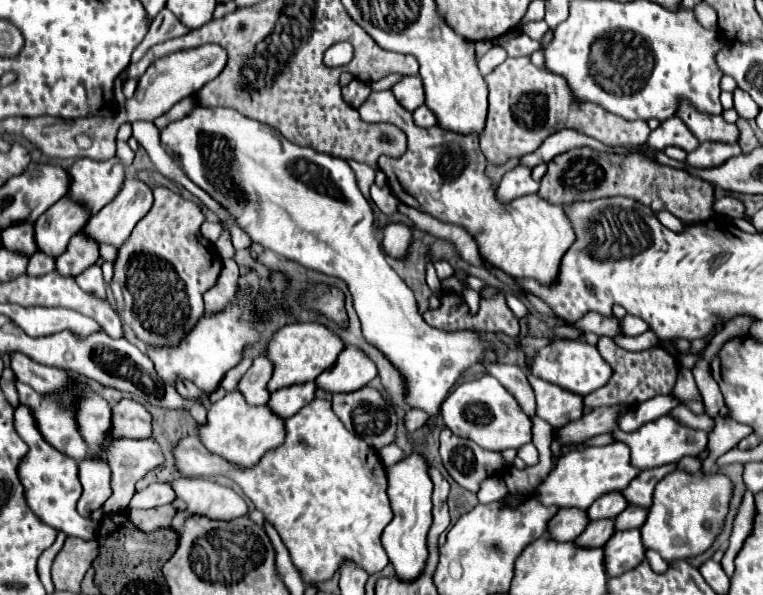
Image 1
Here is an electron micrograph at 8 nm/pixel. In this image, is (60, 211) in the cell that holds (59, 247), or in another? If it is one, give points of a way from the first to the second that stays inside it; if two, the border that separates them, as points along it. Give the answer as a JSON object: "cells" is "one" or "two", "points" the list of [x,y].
{"cells":"one","points":[[52,236]]}

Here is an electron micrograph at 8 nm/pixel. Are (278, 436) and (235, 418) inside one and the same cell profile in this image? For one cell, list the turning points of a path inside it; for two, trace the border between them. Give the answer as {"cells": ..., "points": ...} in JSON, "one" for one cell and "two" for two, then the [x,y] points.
{"cells":"one","points":[[253,433]]}

